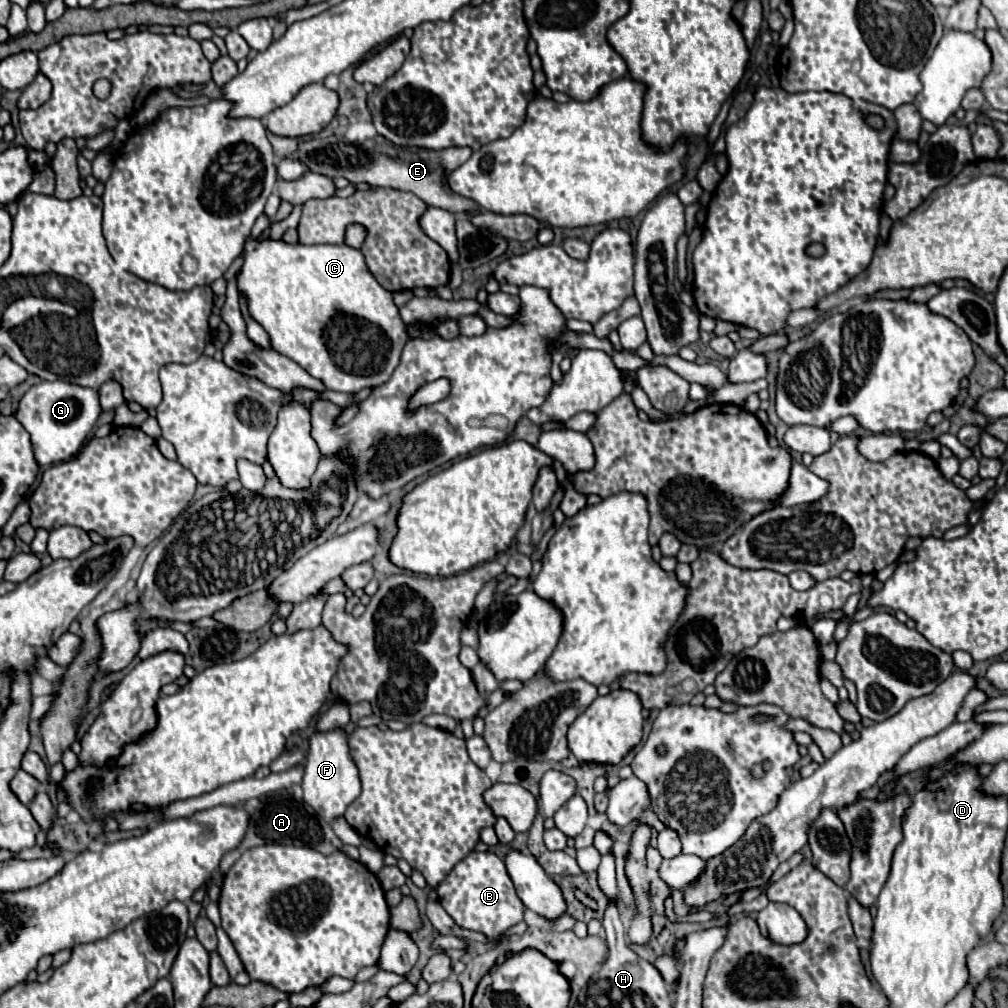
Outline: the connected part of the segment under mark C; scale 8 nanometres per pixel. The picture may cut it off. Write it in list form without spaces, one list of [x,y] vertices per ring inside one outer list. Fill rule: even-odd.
[[[246,240],[246,258],[238,274],[238,288],[248,296],[250,316],[264,326],[272,348],[300,364],[310,376],[324,382],[328,390],[356,394],[364,388],[378,388],[388,382],[400,364],[402,348],[408,340],[408,326],[400,318],[400,310],[392,294],[384,290],[368,270],[366,258],[358,248],[346,244],[284,244],[282,240]]]

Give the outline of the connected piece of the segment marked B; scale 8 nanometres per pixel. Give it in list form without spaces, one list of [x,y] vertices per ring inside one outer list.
[[[470,852],[438,886],[440,904],[462,928],[476,930],[488,938],[496,938],[508,926],[522,920],[524,904],[516,896],[514,884],[506,872],[502,860],[492,852]]]

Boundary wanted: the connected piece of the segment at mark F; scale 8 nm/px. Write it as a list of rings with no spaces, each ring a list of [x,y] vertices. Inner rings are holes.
[[[332,728],[328,732],[316,732],[310,738],[310,752],[304,764],[304,800],[330,822],[346,812],[346,806],[360,794],[360,774],[358,766],[348,748],[348,736],[344,728]]]

